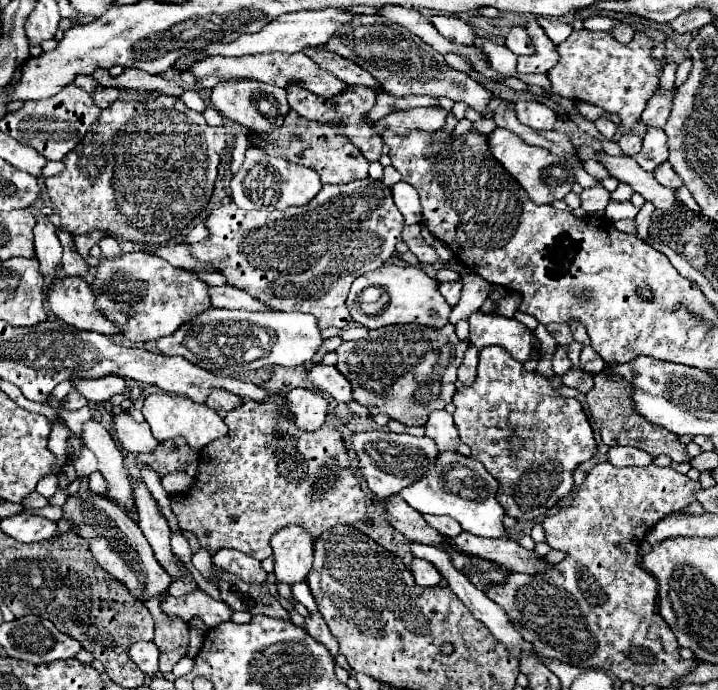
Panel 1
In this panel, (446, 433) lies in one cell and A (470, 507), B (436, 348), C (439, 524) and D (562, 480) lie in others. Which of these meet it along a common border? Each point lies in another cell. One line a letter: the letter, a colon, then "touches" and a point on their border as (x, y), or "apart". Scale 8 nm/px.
A: touches (448, 449)
B: touches (431, 413)
C: apart
D: touches (456, 429)

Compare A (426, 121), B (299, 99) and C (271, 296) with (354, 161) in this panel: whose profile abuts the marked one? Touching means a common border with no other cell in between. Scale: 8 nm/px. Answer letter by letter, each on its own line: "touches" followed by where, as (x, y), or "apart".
A: apart
B: touches (335, 132)
C: touches (345, 183)

